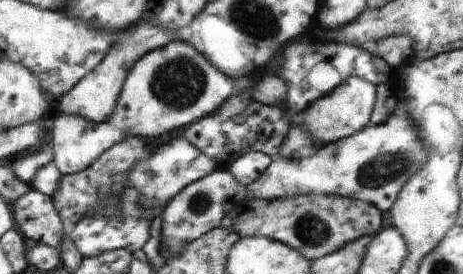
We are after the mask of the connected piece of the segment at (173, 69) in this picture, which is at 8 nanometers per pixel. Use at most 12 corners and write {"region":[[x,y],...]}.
{"region":[[190,42],[142,58],[109,122],[51,123],[63,174],[158,139],[237,92]]}

